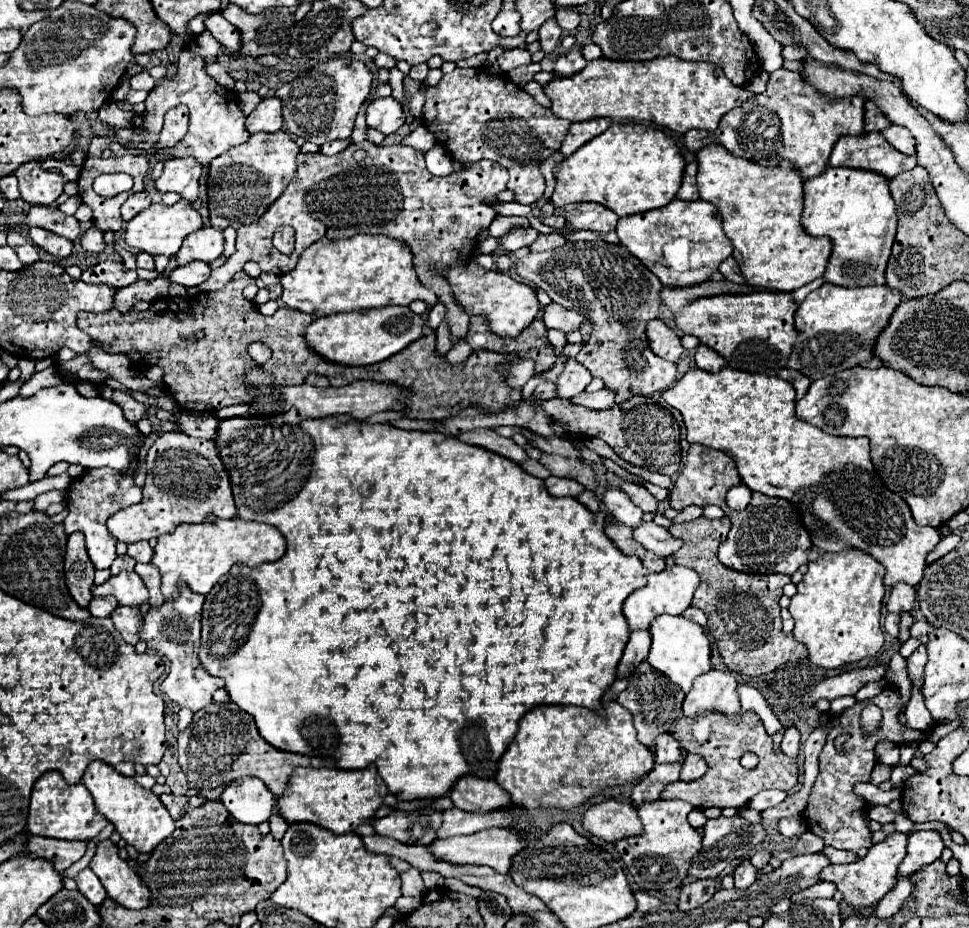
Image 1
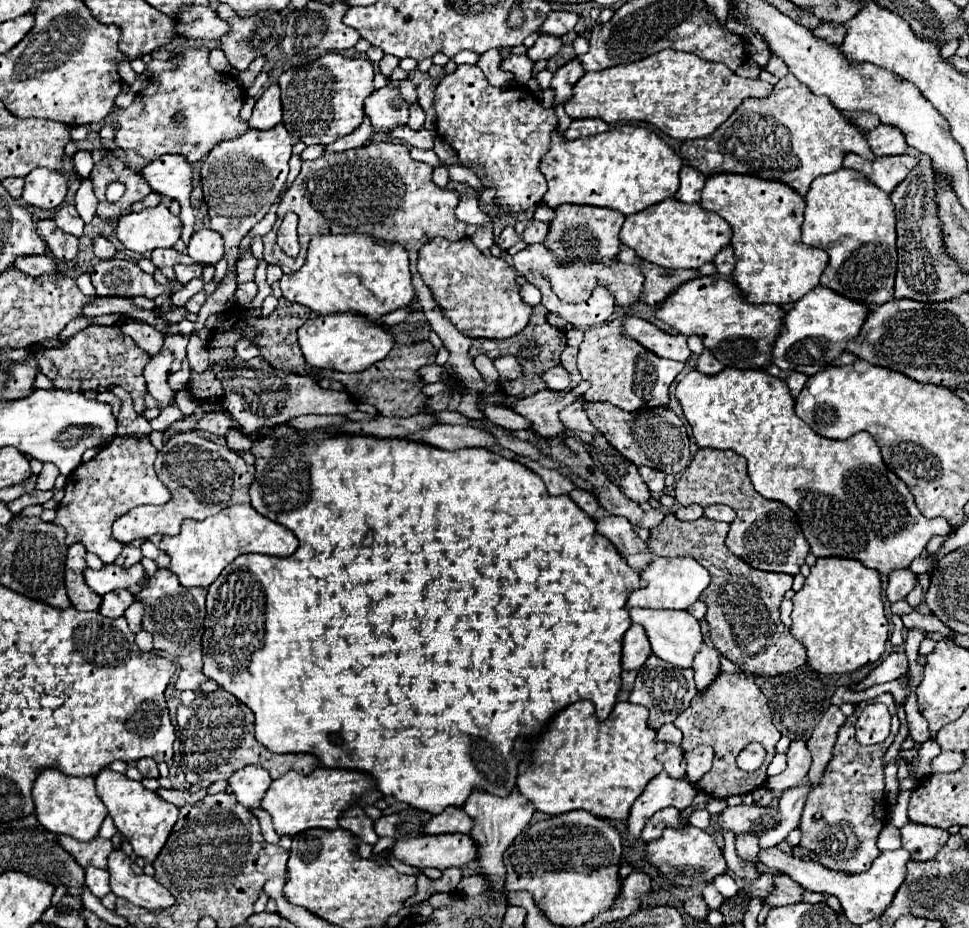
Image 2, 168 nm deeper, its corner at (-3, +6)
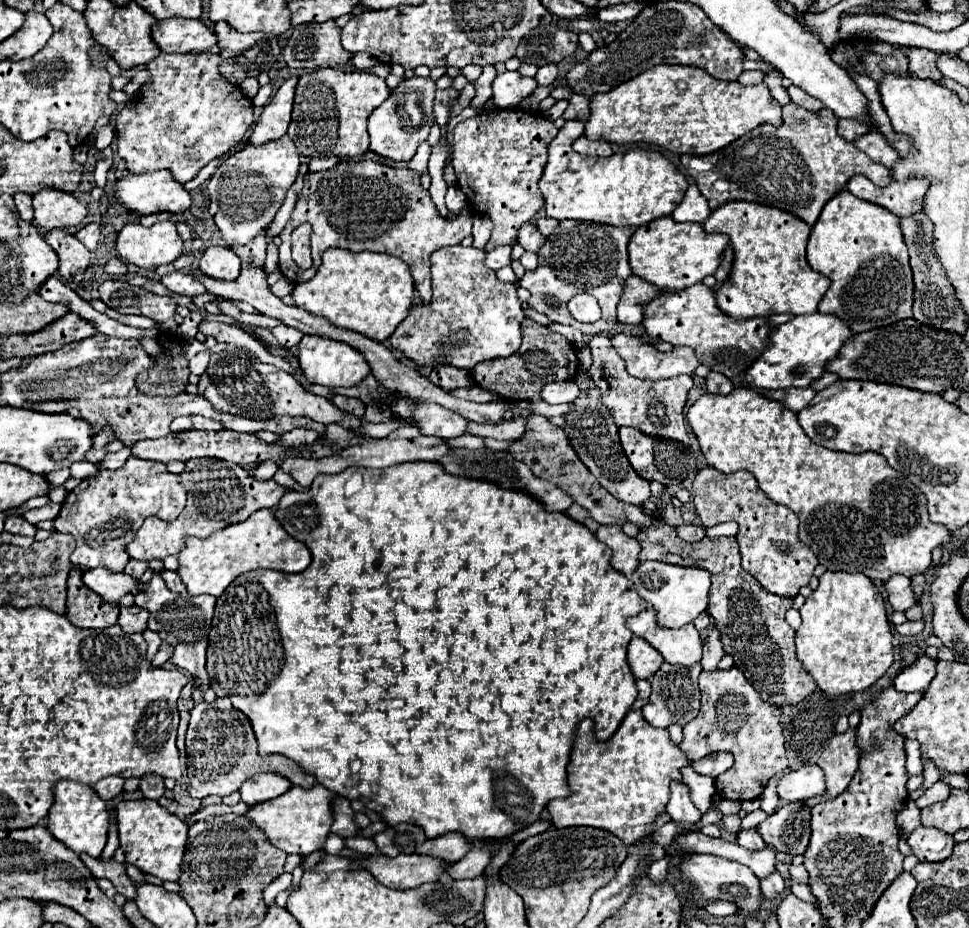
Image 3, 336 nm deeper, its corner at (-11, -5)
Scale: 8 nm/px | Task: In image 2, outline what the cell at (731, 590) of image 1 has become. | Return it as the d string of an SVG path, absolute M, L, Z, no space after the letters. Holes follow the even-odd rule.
M666 514L666 518L652 532L656 534L648 538L650 552L656 556L692 554L710 572L712 582L700 594L700 600L708 606L706 620L710 640L722 656L732 660L742 672L764 678L794 672L806 664L804 646L780 622L780 602L792 588L792 578L788 574L762 572L734 556L724 544L728 534L726 522L708 520L704 516L694 522L680 522L674 514Z

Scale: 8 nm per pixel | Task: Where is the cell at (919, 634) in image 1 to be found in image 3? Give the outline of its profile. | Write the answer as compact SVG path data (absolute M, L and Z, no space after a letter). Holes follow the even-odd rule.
M906 621L902 625L896 625L894 627L900 635L908 635L908 637L914 637L914 635L920 635L922 629L924 629L924 621Z

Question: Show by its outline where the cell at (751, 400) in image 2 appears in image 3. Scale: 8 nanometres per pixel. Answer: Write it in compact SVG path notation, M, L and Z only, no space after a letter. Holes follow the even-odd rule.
M736 387L728 395L704 393L688 409L686 417L708 465L722 473L734 473L738 469L754 473L760 489L770 501L786 505L798 515L800 539L816 553L826 569L864 573L874 581L888 581L898 573L912 577L930 567L932 549L952 541L952 533L946 527L934 525L928 519L926 499L918 487L896 473L880 453L836 453L812 443L798 425L796 413L780 401L768 399L748 387Z

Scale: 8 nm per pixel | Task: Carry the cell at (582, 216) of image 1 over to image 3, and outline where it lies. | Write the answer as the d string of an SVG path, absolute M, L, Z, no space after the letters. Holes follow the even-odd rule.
M560 221L558 229L554 231L552 237L546 239L544 247L538 251L538 267L534 271L526 271L524 277L520 279L520 287L528 289L532 293L532 297L528 299L528 305L532 309L536 309L538 313L548 315L554 323L562 323L562 325L572 325L574 329L582 331L584 335L612 335L618 327L618 319L616 319L616 305L622 297L622 289L626 279L632 275L632 269L628 265L628 241L632 237L636 229L634 227L606 227L600 223L578 223L578 221ZM576 293L590 293L596 295L600 307L602 307L602 319L596 323L578 323L566 309L566 303L572 295ZM556 299L556 305L550 305L548 301Z

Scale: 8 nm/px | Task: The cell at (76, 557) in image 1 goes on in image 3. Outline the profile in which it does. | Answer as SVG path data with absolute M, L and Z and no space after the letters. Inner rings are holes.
M74 567L68 577L68 603L66 603L66 617L84 629L106 629L116 623L118 619L118 605L104 603L100 595L94 595L82 583L80 567Z

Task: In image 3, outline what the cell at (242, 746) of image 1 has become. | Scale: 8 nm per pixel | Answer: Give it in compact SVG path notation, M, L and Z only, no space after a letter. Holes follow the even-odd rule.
M216 699L214 703L200 703L190 711L190 725L186 731L186 749L188 749L188 791L196 799L206 795L230 795L240 789L242 781L258 773L278 773L286 777L292 785L310 789L316 779L296 767L284 755L262 757L256 751L256 737L246 715L232 707L228 699Z

